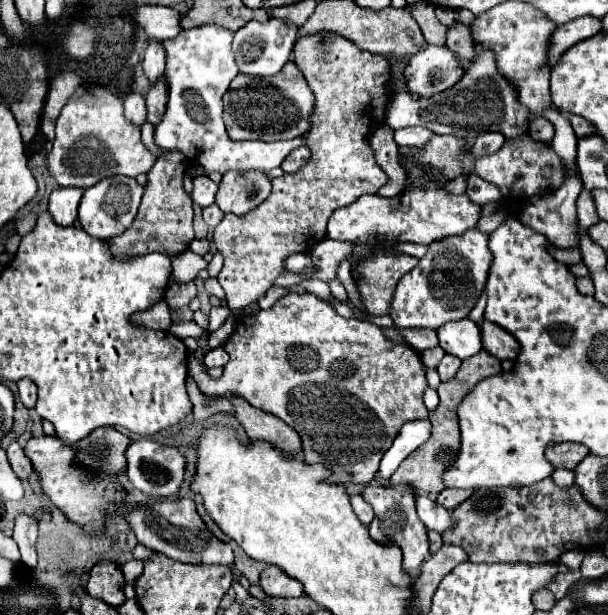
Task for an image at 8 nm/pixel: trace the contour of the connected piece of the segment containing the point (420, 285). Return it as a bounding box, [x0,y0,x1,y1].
[391,228,491,330]

